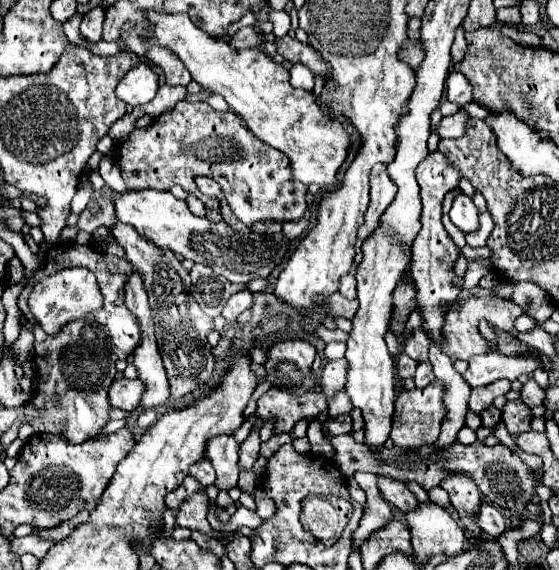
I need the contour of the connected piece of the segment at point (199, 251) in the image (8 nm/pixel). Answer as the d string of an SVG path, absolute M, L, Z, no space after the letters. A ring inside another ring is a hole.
M131 191L119 193L115 197L115 215L119 221L135 227L143 237L155 245L169 247L175 255L191 259L201 265L209 265L217 275L227 277L231 283L247 283L251 279L267 279L269 273L279 267L287 251L291 249L283 233L237 233L225 221L209 221L207 217L197 217L189 211L187 203L175 199L169 191Z

